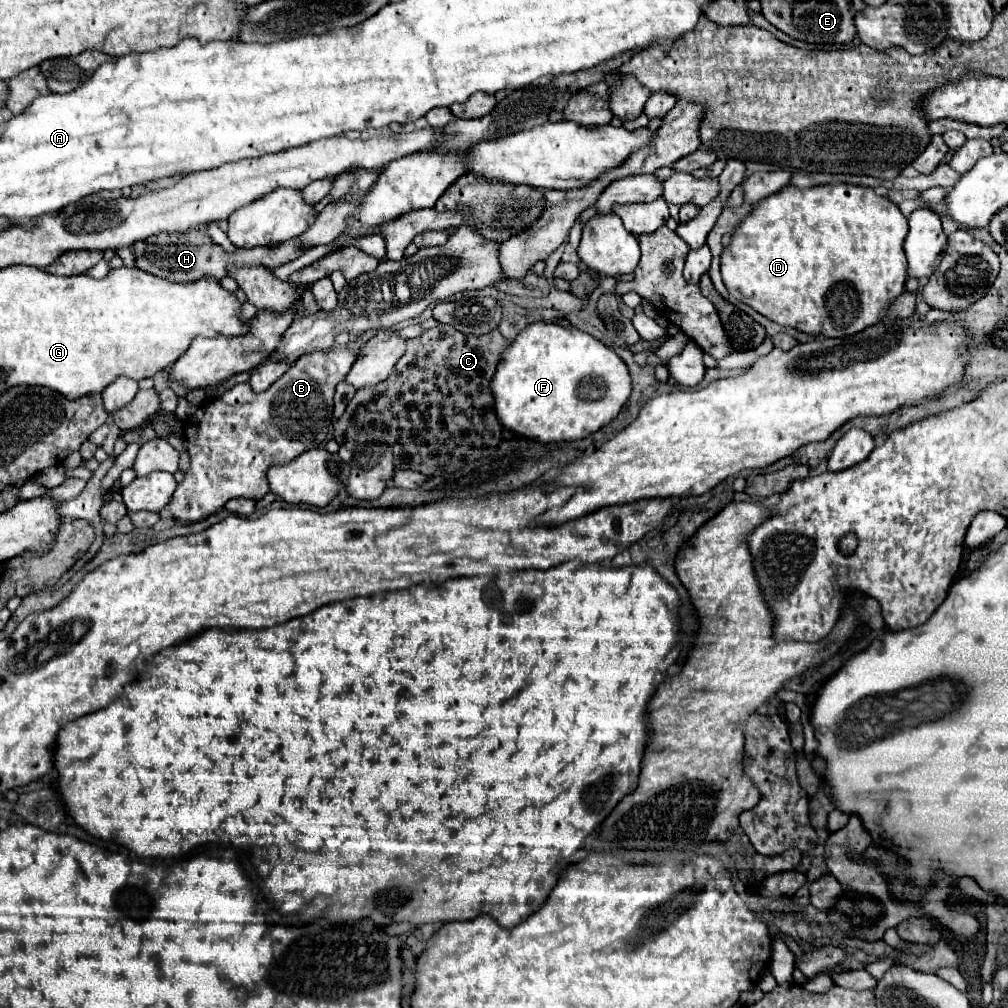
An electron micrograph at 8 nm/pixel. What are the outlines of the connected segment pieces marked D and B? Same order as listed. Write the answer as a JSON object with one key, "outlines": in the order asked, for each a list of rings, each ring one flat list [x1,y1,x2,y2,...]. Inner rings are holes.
{"outlines":[[[838,183,838,185,818,185,818,187,810,187,810,189,800,189,800,187,788,185,782,191,768,195,764,201,760,201,752,209,752,213,732,229,730,243,724,247,724,253,720,259,720,271,722,271,722,279,724,279,728,293,732,297,736,297,738,301,756,309,760,315,768,317,770,321,774,321,778,325,794,327,794,329,798,329,802,333,810,333,810,335,848,337,848,335,854,335,854,333,878,323,884,317,886,309,892,305,892,301,904,291,904,281,908,275,906,275,906,255,904,255,902,245,904,245,906,235,908,235,906,217,900,213,900,209,888,197,876,195,870,187]],[[354,341,346,345,336,345,330,351,306,353,300,357,270,389,256,393,248,383,238,383,230,387,224,395,204,403,198,411,188,419,182,439,188,443,190,469,184,473,184,481,178,483,178,489,168,503,172,517,176,523,198,523,212,515,218,507,224,507,234,497,262,499,270,489,266,481,266,471,272,465,288,463,296,459,300,453,318,447,328,433,332,423,332,397,334,389,348,375,350,367,356,361]]]}

